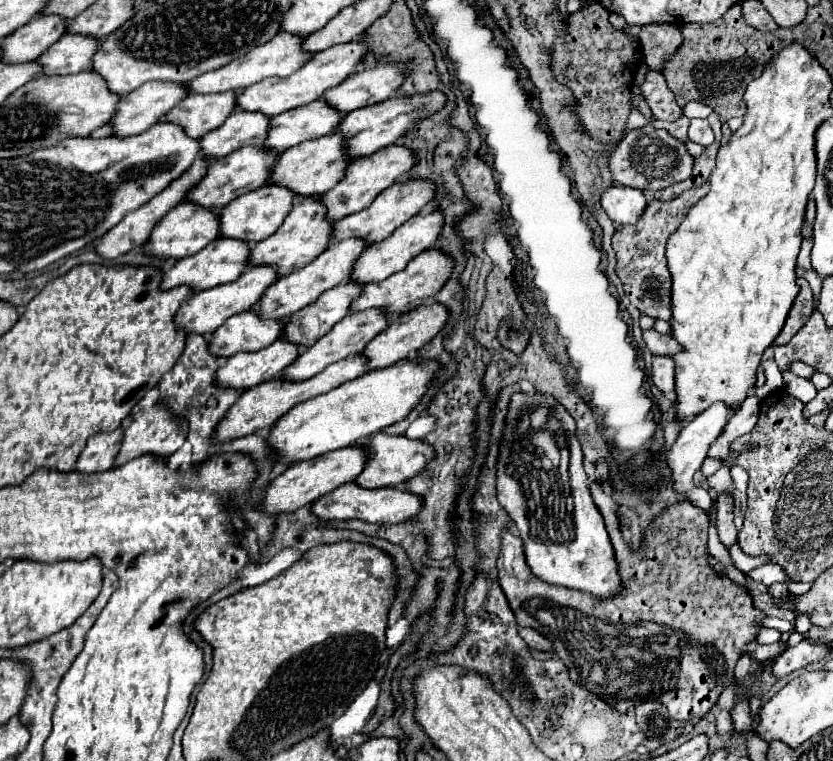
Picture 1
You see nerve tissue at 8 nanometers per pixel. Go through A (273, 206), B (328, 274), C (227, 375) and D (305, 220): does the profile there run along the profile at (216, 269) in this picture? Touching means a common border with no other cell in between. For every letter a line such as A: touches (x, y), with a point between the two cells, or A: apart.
A: touches (236, 239)
B: apart
C: apart
D: touches (249, 254)

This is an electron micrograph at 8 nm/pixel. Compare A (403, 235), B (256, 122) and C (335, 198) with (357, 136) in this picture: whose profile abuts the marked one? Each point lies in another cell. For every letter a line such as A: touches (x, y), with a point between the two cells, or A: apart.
A: apart
B: apart
C: touches (377, 150)

